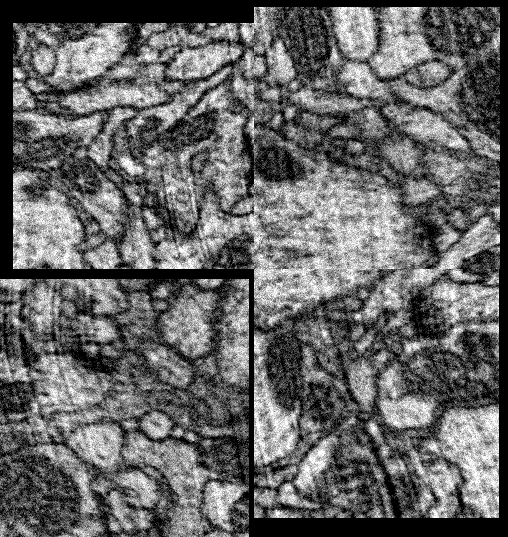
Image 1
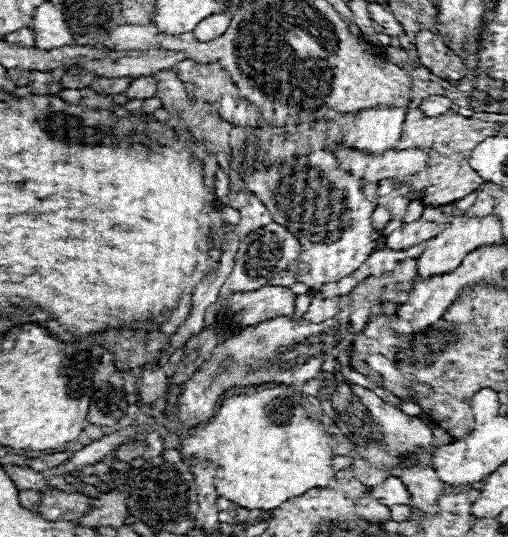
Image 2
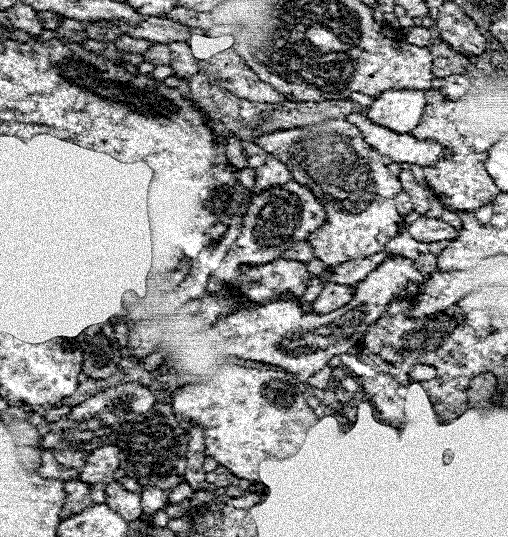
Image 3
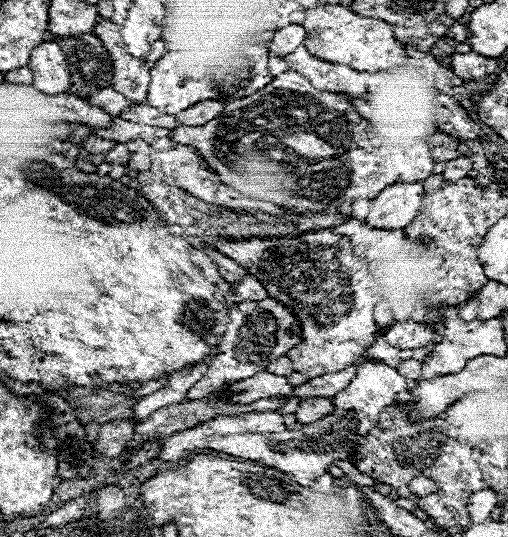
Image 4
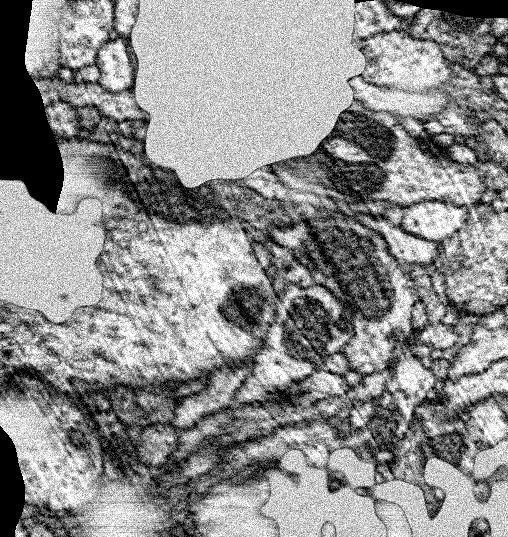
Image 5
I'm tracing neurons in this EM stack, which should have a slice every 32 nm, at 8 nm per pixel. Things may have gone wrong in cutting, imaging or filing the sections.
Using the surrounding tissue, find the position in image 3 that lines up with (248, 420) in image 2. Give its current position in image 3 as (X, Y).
(246, 393)

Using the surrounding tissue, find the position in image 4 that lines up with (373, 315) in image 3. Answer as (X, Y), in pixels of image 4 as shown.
(365, 425)

